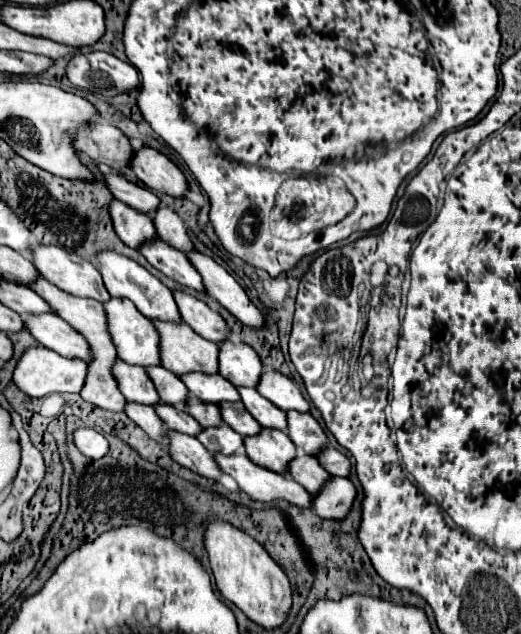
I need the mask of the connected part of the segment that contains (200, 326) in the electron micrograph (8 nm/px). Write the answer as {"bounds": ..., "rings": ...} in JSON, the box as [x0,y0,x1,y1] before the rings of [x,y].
{"bounds":[174,291,228,343],"rings":[[[174,291],[174,301],[180,309],[180,315],[184,323],[188,323],[198,335],[202,335],[208,341],[222,343],[228,337],[228,325],[222,319],[220,313],[212,311],[204,301],[200,301],[194,295]]]}

